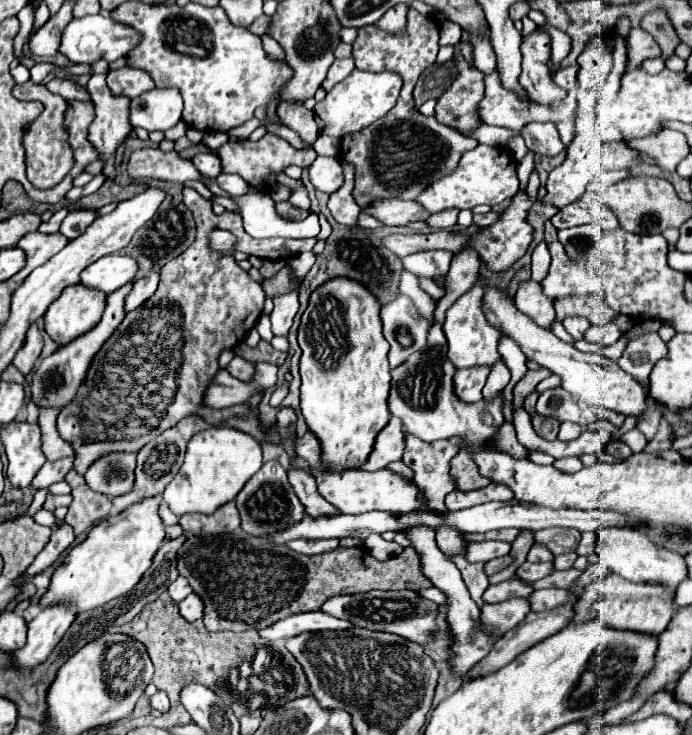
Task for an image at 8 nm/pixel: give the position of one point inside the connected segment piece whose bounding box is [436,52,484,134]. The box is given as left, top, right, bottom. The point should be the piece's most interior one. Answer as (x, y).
(458, 107)

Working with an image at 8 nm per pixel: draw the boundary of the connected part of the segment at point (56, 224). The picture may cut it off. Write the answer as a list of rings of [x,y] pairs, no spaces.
[[[66,210],[56,212],[48,222],[42,222],[42,224],[38,226],[38,230],[40,230],[40,232],[58,232],[58,228],[60,228],[60,224],[62,224],[62,220],[64,220],[66,214],[68,214]]]

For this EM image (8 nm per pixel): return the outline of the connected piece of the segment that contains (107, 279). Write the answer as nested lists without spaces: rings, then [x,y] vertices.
[[[108,254],[90,264],[80,274],[80,284],[110,294],[136,278],[138,264],[126,254]]]

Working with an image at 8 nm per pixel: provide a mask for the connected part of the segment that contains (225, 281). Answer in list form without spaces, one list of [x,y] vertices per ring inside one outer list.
[[[184,188],[184,204],[194,212],[194,218],[196,218],[198,234],[194,244],[188,250],[184,250],[178,258],[162,266],[160,286],[154,292],[154,296],[148,298],[142,306],[138,306],[138,310],[126,314],[126,318],[116,328],[116,332],[106,340],[102,350],[94,356],[94,362],[88,374],[88,384],[84,382],[72,406],[66,406],[66,410],[58,414],[58,420],[56,420],[58,432],[62,438],[66,438],[66,442],[74,446],[74,454],[78,458],[74,468],[82,476],[98,458],[106,454],[112,454],[112,452],[138,454],[144,444],[152,442],[164,430],[172,428],[174,424],[178,424],[182,418],[190,414],[204,418],[204,422],[210,426],[220,426],[224,420],[230,420],[234,416],[238,418],[250,416],[252,410],[246,404],[230,406],[224,410],[210,410],[204,406],[206,388],[210,386],[210,380],[220,370],[218,366],[220,352],[224,348],[236,346],[246,338],[246,334],[256,326],[256,320],[266,300],[266,294],[260,282],[252,280],[240,266],[236,266],[232,256],[218,254],[210,248],[210,232],[214,228],[224,228],[232,232],[238,238],[238,252],[246,252],[246,254],[254,254],[258,258],[270,258],[270,260],[282,260],[288,256],[286,252],[300,254],[304,250],[312,250],[316,244],[316,236],[308,240],[290,240],[290,238],[256,240],[246,234],[240,214],[224,212],[216,216],[212,212],[212,202],[200,196],[194,188]]]

